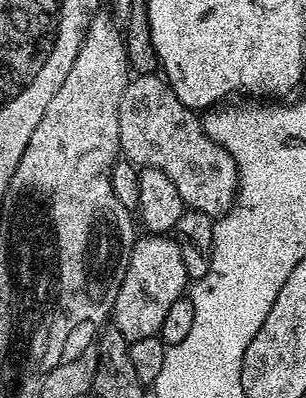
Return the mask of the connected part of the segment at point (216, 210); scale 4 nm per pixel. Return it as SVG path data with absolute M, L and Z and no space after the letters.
M138 74L123 89L123 97L119 97L119 141L121 155L130 163L163 172L188 210L220 217L233 205L237 166L231 153L211 141L198 112L183 105L160 74Z

